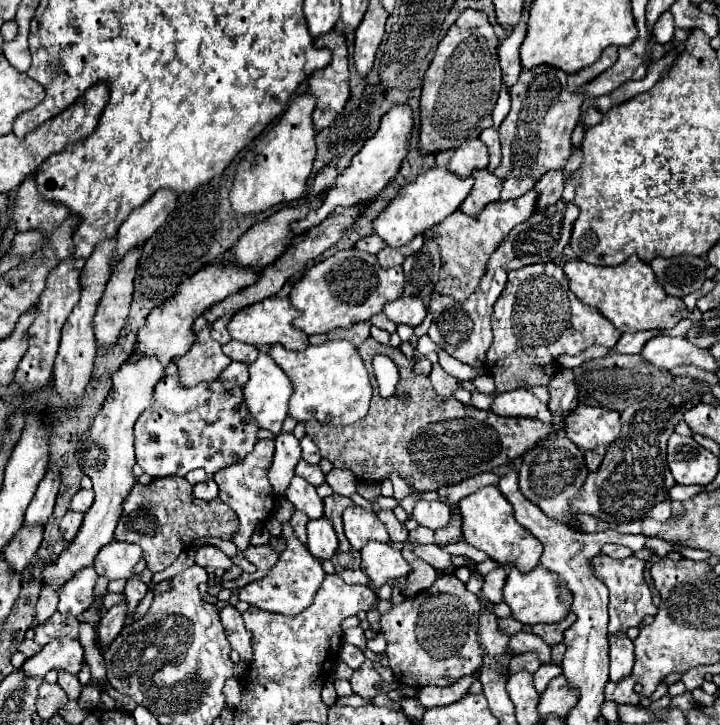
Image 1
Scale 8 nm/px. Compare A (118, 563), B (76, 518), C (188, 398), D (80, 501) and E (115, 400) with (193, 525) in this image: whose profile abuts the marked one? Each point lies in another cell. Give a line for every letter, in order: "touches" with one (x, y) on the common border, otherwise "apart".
A: touches (132, 543)
B: apart
C: touches (169, 475)
D: apart
E: touches (122, 511)

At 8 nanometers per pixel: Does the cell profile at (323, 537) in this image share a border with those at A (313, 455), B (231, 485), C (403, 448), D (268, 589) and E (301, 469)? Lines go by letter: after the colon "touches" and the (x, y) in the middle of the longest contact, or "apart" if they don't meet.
A: apart
B: apart
C: apart
D: touches (312, 554)
E: apart

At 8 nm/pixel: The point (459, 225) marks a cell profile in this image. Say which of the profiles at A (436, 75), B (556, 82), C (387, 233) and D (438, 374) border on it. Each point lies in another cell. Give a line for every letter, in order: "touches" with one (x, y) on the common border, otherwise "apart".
A: apart
B: touches (516, 197)
C: touches (440, 222)
D: apart

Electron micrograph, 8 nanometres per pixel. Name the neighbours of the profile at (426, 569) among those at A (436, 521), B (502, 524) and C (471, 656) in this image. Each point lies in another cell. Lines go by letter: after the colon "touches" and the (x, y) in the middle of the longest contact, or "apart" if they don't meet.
A: apart
B: apart
C: touches (424, 589)

